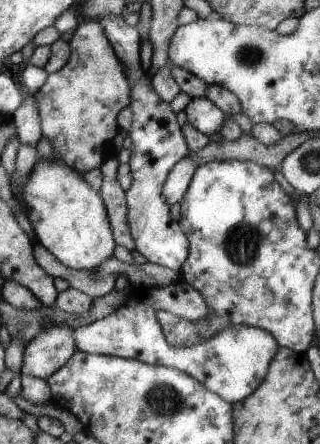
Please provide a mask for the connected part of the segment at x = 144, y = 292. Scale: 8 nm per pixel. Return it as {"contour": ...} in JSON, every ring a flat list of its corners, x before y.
{"contour":[[183,279,155,287,150,282,136,284,130,295,112,313,88,325,74,328,76,349,88,354,103,354,120,358,133,358,137,361,175,368,202,382,208,390,219,394,231,404,249,396,266,377,268,367,278,351,278,342,267,330,244,325,228,325,218,329,203,343,179,348,167,343,161,327,155,318,158,309,169,311,181,320,198,322,208,314,205,300]]}

